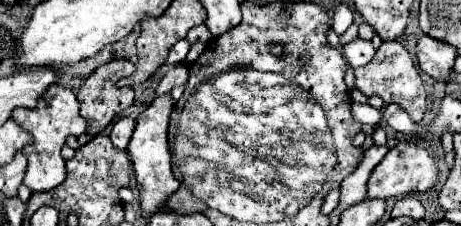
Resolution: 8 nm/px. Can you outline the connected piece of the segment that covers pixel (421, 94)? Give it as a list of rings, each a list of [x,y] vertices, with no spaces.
[[[383,41],[381,47],[377,49],[375,57],[365,65],[355,69],[355,89],[359,89],[363,95],[371,97],[377,95],[381,97],[385,103],[397,103],[401,105],[415,123],[421,121],[427,103],[425,103],[425,89],[419,77],[419,71],[413,67],[413,59],[409,57],[407,49],[399,43],[399,41]]]

